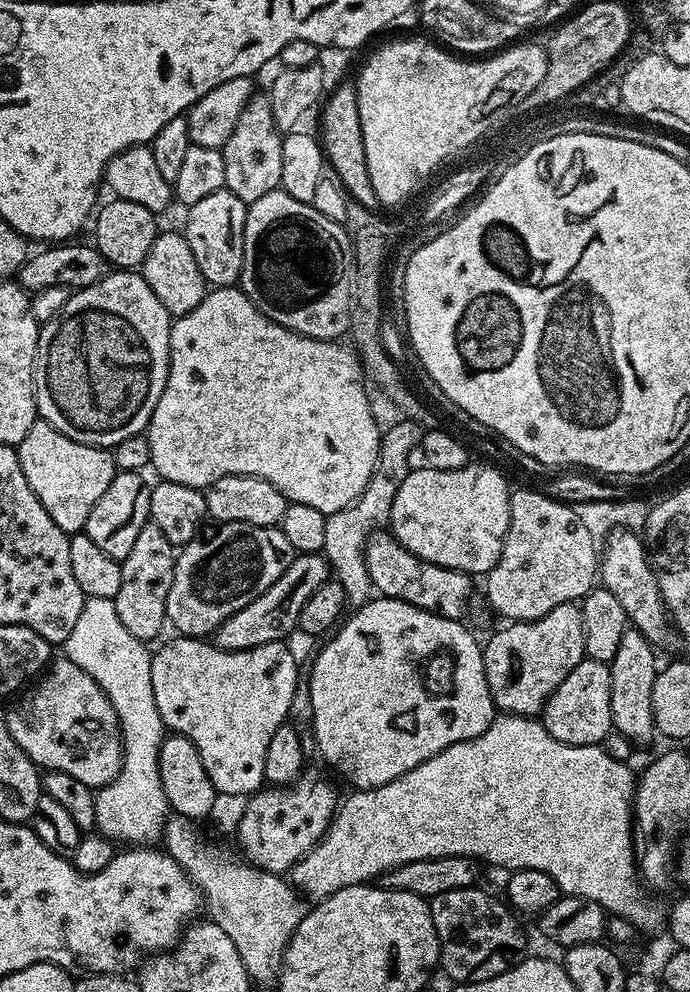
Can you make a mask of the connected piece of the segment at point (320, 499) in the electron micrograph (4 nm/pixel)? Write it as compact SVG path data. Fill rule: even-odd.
M229 286L227 288L213 287L211 291L205 295L204 300L197 308L190 310L190 314L179 317L172 326L172 333L170 334L170 354L168 355L168 381L162 390L162 398L158 398L158 406L154 406L154 414L150 418L146 429L150 454L152 455L151 467L153 469L156 468L157 477L159 477L160 480L178 482L182 486L207 490L214 482L218 482L218 478L226 478L227 476L257 476L266 482L270 482L270 486L274 486L279 490L279 492L284 495L284 499L291 503L301 504L302 506L314 506L314 510L325 514L341 511L343 508L350 507L358 500L363 491L366 490L367 483L370 482L371 476L375 474L376 464L379 462L382 428L376 425L376 416L372 413L372 404L368 401L367 390L364 389L366 376L362 371L362 365L355 351L353 351L351 347L343 348L342 345L343 343L335 340L315 340L309 336L303 336L294 330L290 330L286 326L282 326L278 322L274 322L269 316L262 314L262 310L258 310L258 306L254 306L254 302L244 293L243 288L239 286Z

